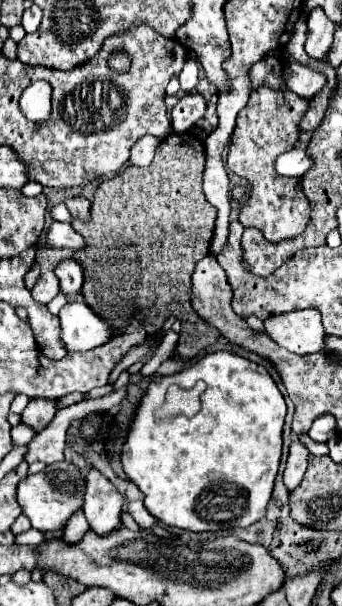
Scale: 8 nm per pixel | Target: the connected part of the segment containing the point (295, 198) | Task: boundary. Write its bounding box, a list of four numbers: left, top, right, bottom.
[228,87,310,241]

